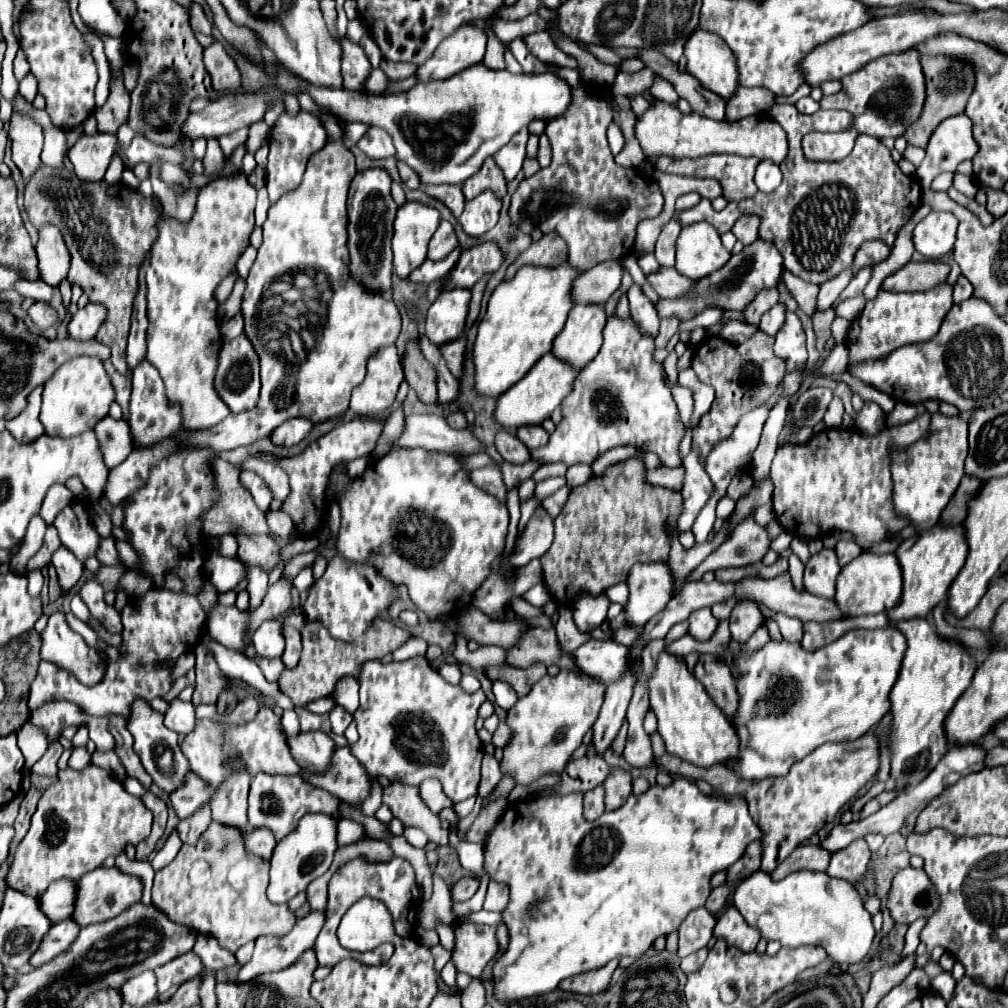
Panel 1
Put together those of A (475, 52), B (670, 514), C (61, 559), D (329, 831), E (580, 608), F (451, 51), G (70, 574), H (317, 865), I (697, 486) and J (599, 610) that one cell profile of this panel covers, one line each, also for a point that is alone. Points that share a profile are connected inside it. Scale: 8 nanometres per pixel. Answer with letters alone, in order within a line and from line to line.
A F
B
C G
D H
E J
I

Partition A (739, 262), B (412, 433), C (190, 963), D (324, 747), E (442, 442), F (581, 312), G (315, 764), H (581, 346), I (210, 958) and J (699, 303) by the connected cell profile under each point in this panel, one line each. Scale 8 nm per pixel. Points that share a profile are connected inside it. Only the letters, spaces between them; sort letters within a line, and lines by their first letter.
A J
B E
C
D G
F H
I

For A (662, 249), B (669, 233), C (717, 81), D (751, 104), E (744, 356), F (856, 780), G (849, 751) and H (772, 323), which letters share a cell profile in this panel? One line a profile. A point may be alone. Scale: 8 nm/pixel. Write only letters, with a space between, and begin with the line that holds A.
A B
C
D
E
F G
H

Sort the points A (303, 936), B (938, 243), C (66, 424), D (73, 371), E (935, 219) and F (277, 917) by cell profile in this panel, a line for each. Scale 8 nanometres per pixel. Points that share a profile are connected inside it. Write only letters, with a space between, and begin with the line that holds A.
A
B E
C D
F

